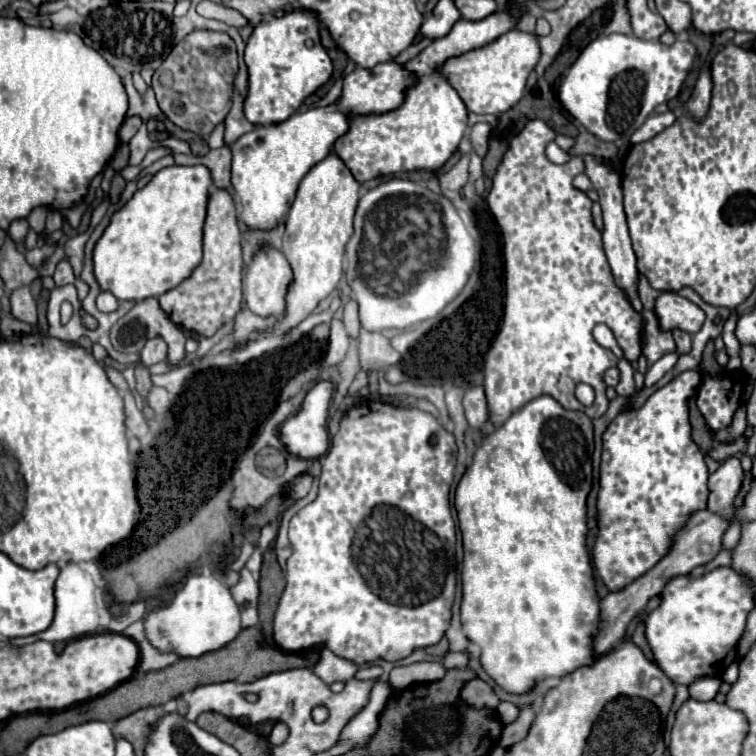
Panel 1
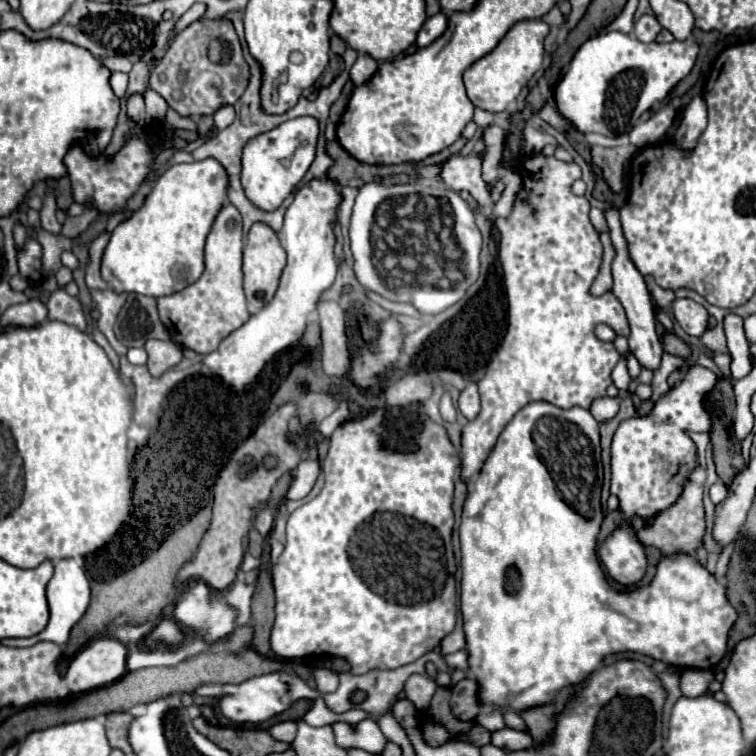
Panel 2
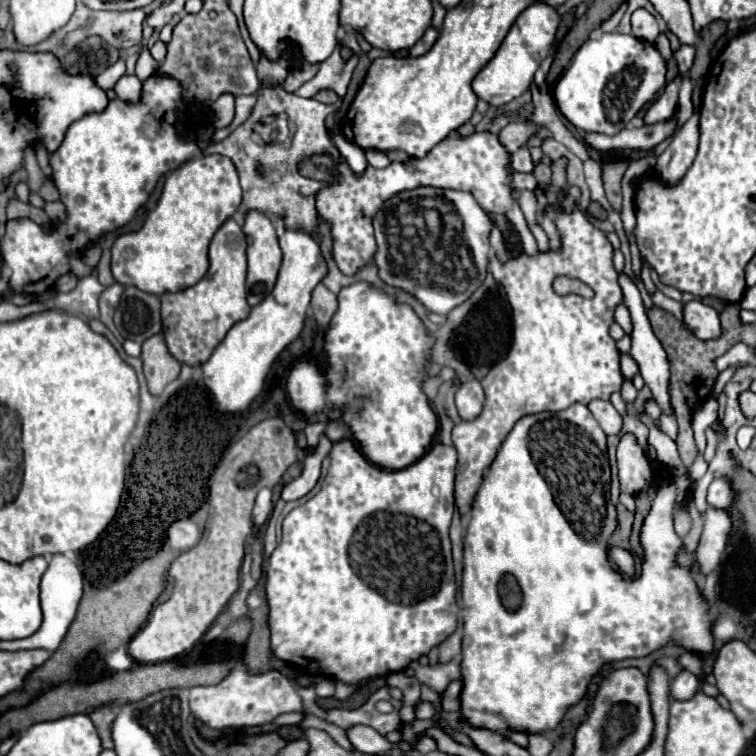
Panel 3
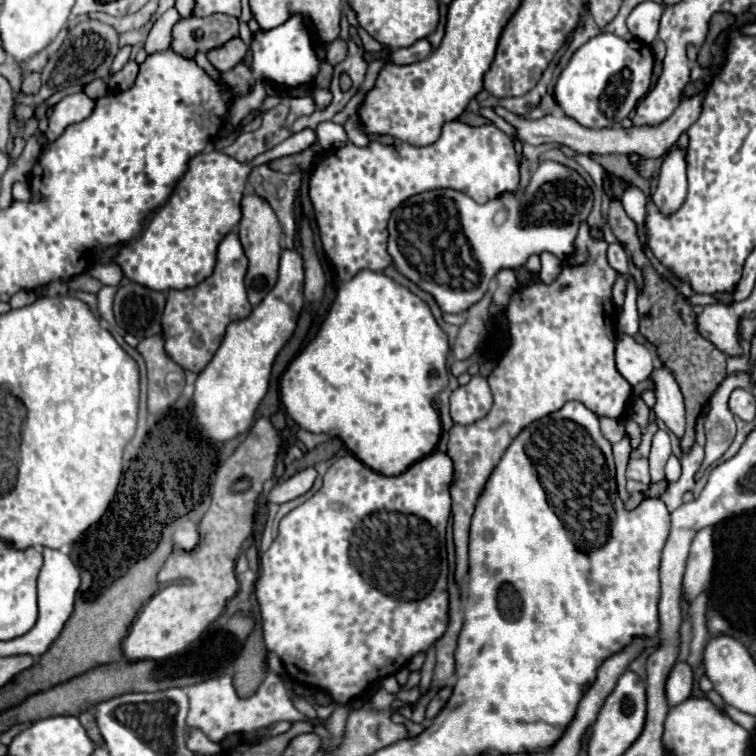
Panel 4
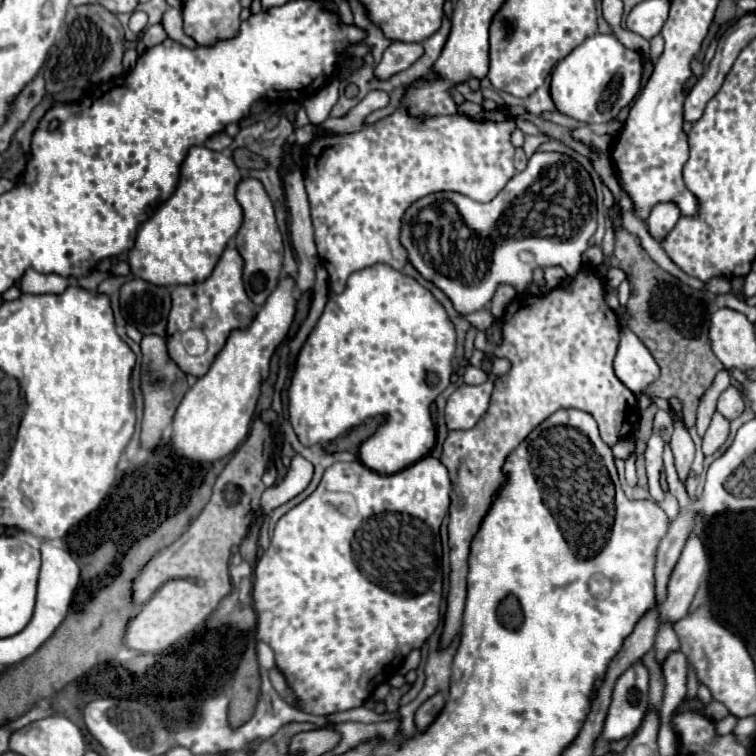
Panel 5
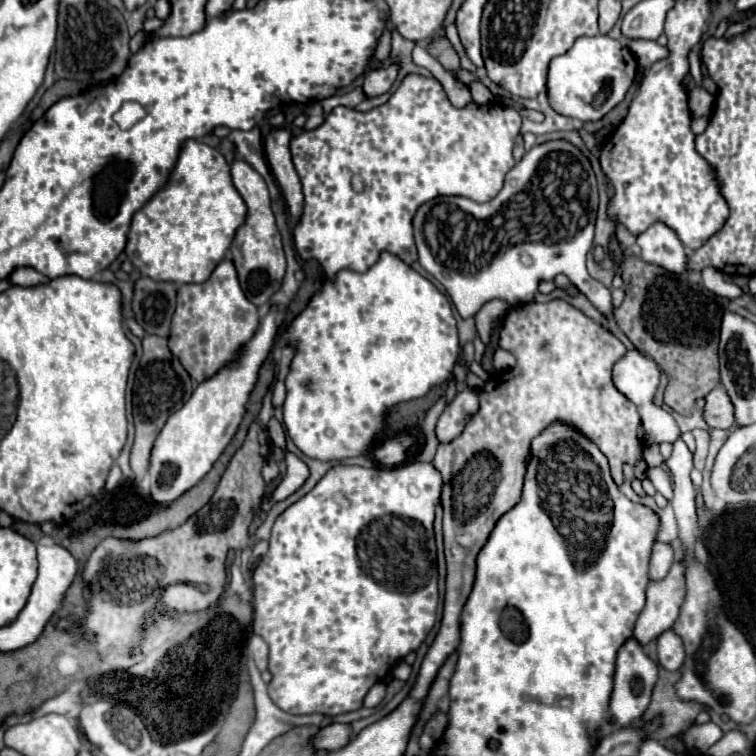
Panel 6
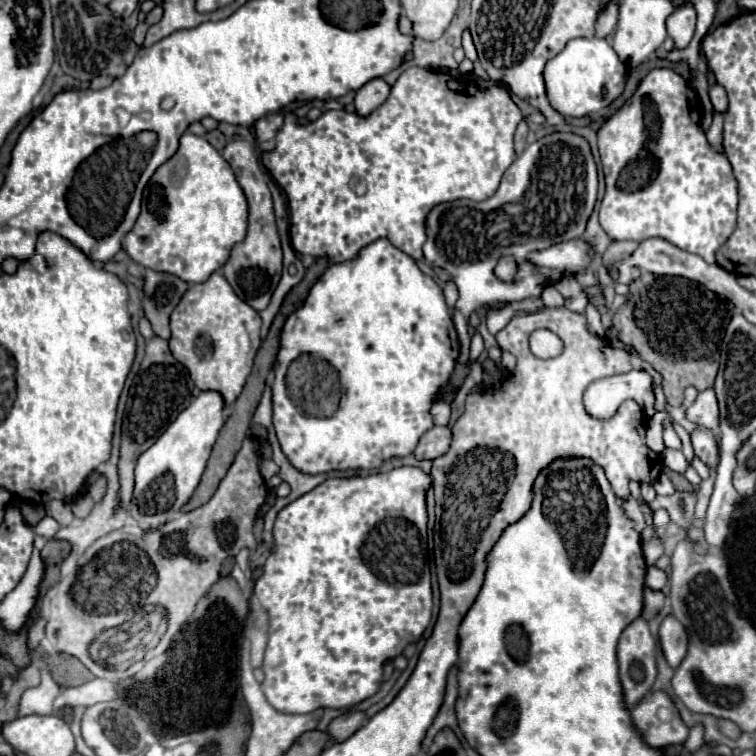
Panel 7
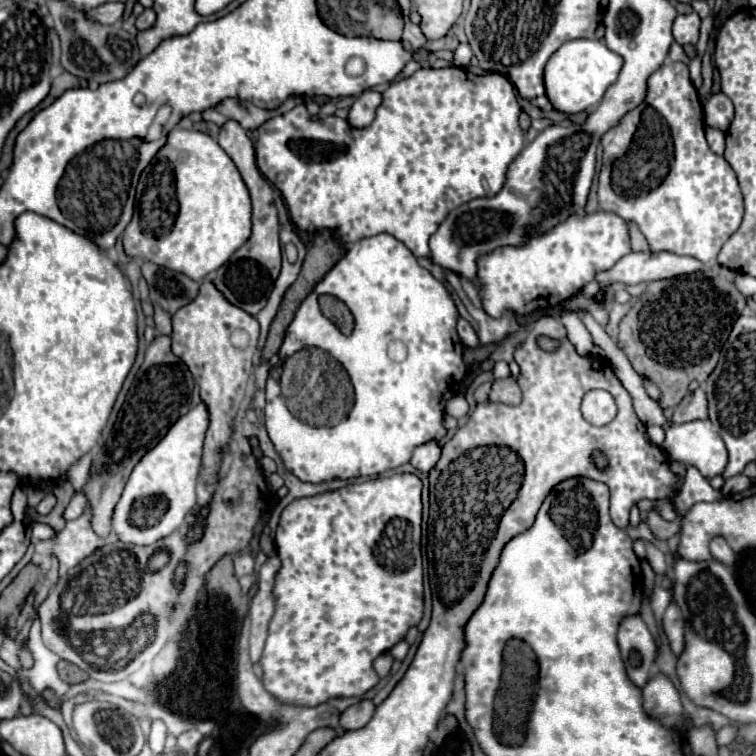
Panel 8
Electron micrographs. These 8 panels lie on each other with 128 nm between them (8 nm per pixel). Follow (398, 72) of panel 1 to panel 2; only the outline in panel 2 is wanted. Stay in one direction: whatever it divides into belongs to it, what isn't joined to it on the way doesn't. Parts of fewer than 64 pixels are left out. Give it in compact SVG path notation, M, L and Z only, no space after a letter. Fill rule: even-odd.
M360 54L356 64L350 70L350 80L354 86L364 86L364 82L368 82L368 78L372 78L372 74L376 74L376 70L378 70L378 62L374 62L366 54ZM300 116L282 122L280 126L264 134L258 134L250 142L246 142L242 150L242 172L240 172L240 184L246 198L264 212L280 208L280 204L292 194L292 190L300 184L304 174L308 172L308 166L314 162L318 138L320 138L320 122L316 122L316 118Z

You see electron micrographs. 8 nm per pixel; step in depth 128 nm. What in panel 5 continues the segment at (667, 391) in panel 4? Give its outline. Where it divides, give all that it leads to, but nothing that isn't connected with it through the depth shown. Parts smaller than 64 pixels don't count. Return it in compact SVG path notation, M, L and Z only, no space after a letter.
M670 398L668 404L670 404L672 420L674 420L674 430L672 430L670 446L672 446L672 452L674 452L674 462L676 462L678 476L680 476L680 480L684 480L686 474L690 472L690 464L694 460L694 442L692 442L692 438L690 438L686 426L684 426L680 400L678 398Z

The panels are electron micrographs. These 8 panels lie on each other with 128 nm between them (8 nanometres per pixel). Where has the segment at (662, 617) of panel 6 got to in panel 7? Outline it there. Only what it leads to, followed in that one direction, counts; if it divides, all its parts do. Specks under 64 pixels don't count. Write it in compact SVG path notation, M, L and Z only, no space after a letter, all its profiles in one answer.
M644 588L644 612L642 618L644 620L652 620L664 606L664 592L662 590L652 590L652 588Z

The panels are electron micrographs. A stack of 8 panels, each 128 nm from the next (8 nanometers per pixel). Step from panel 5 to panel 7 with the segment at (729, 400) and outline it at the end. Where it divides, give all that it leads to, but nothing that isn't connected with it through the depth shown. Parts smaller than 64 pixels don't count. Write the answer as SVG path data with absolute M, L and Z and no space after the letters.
M712 388L698 394L696 402L686 412L688 420L696 422L698 426L704 426L712 432L718 432L720 428L720 408L716 402L716 392Z

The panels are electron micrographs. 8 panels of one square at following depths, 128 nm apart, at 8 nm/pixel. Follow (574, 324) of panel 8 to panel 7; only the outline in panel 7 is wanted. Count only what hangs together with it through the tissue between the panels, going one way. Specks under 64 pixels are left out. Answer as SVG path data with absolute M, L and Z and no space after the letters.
M546 286L542 292L542 300L544 306L552 306L552 308L564 308L564 298L562 294L554 288L554 286Z

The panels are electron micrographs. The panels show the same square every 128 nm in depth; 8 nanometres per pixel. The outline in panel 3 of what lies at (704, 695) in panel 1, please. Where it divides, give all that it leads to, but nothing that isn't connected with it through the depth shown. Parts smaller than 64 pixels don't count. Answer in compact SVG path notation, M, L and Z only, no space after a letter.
M682 670L670 684L670 696L676 698L676 700L688 700L692 698L700 688L700 682L694 674Z

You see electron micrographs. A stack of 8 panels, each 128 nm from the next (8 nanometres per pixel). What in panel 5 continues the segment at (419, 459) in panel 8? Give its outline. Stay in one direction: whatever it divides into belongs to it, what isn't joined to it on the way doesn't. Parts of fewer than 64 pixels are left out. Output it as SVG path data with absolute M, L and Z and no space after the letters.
M490 376L484 384L458 386L446 404L446 426L448 430L468 430L484 416L490 404L494 378Z

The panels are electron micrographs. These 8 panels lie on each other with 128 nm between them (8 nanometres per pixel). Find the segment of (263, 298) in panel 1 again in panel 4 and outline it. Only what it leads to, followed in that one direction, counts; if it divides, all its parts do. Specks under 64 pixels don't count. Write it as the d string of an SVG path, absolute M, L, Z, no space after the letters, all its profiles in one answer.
M248 194L242 198L242 220L240 220L240 240L244 252L248 256L248 272L246 272L246 290L252 306L258 306L262 298L272 290L278 276L278 260L280 260L280 226L274 210L266 200L256 194Z

